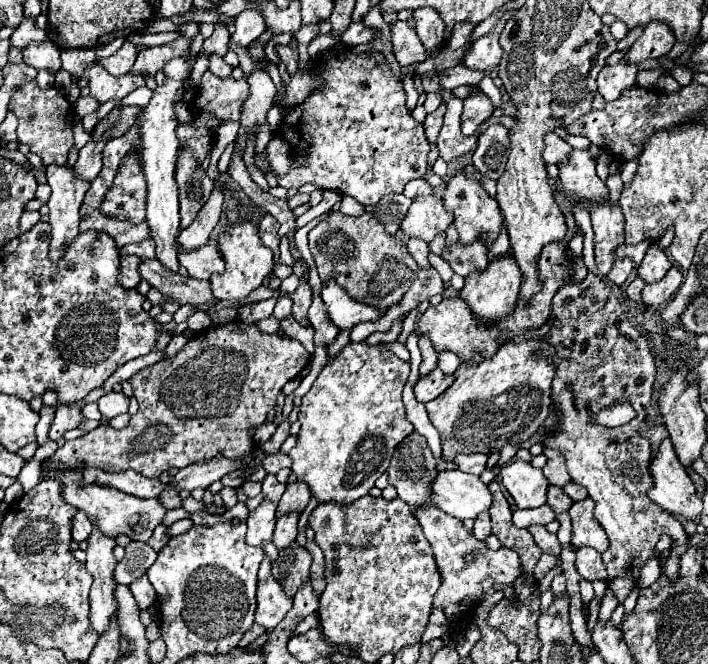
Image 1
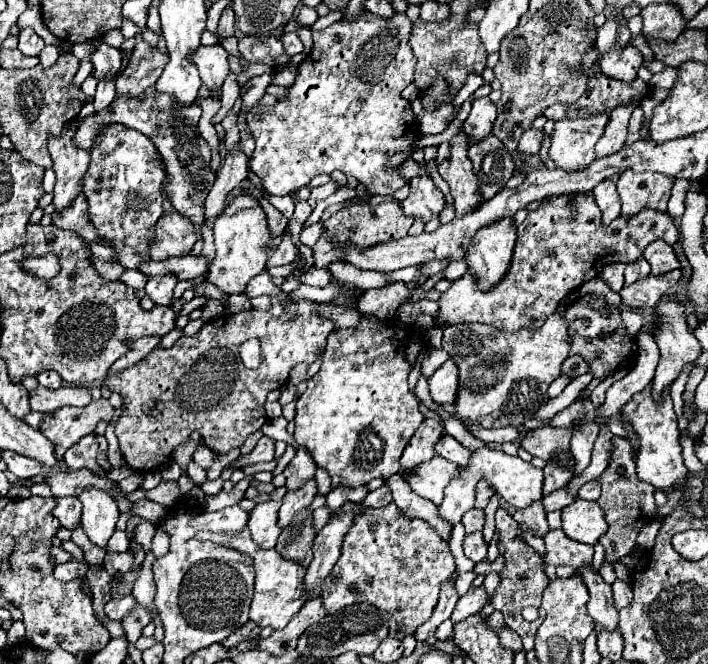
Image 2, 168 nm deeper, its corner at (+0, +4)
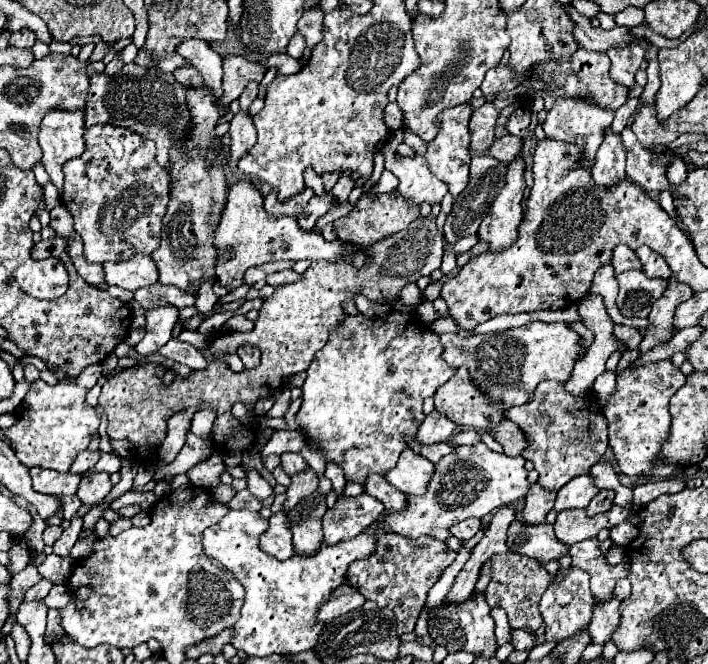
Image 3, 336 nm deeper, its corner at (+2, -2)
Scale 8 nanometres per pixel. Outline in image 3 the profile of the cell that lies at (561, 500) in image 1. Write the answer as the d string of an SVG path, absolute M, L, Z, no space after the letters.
M541 382L529 402L509 408L505 418L515 422L525 434L527 448L523 450L523 458L535 464L539 484L549 490L559 490L575 476L589 474L589 468L607 450L607 418L595 394L573 396L561 382Z

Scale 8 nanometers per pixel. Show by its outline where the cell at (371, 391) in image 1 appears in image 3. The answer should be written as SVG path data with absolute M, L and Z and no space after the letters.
M391 310L383 318L367 318L361 314L345 316L307 368L297 424L307 434L311 446L321 446L325 458L337 462L345 470L347 480L363 484L367 474L383 474L397 464L397 456L407 448L405 440L415 436L421 426L423 400L433 396L455 372L457 368L443 360L439 336L423 326L417 314Z

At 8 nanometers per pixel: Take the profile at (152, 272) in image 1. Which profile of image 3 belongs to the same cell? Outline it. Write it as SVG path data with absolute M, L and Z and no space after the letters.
M95 124L91 128L85 130L85 152L73 160L69 160L65 166L63 166L63 174L65 174L65 182L63 182L63 192L61 192L61 204L71 212L73 216L73 226L75 226L75 232L83 238L83 252L85 252L85 258L89 262L97 262L97 264L103 264L105 260L111 260L111 262L117 262L117 260L129 260L129 256L135 256L137 252L141 254L151 254L157 246L160 245L162 220L165 216L165 208L167 208L167 200L169 200L169 182L171 182L171 176L165 168L161 168L155 160L155 144L153 140L147 140L143 136L139 136L137 132L129 130L129 128L119 128L119 126L111 126L111 124Z

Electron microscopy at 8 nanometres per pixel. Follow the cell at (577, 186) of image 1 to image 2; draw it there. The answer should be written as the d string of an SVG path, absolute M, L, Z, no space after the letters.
M595 116L585 120L559 120L551 136L549 156L551 160L567 170L583 170L595 160L593 146L603 136L609 118Z

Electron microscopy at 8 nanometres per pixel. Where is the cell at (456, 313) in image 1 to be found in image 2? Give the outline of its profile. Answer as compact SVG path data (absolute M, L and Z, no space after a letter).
M577 194L575 198L553 196L535 212L529 212L525 222L519 224L511 270L497 290L481 292L475 286L473 274L465 272L437 300L437 326L445 330L461 322L481 322L509 334L521 328L537 330L555 312L561 298L599 274L599 262L629 264L641 258L649 242L663 238L675 244L677 236L677 224L669 214L643 210L631 218L617 218L611 226L603 226L599 222L599 206L595 206L589 194Z

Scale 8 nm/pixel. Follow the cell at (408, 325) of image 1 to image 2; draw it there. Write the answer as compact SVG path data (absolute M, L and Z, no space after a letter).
M463 260L450 263L445 269L445 279L455 281L460 278L467 270L467 261Z

